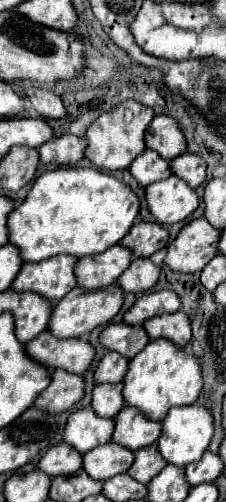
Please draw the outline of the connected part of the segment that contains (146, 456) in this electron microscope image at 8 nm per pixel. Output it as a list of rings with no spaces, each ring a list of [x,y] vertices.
[[[148,445],[134,453],[134,463],[128,469],[128,475],[138,483],[148,483],[166,467],[166,461],[160,457],[156,445]]]

